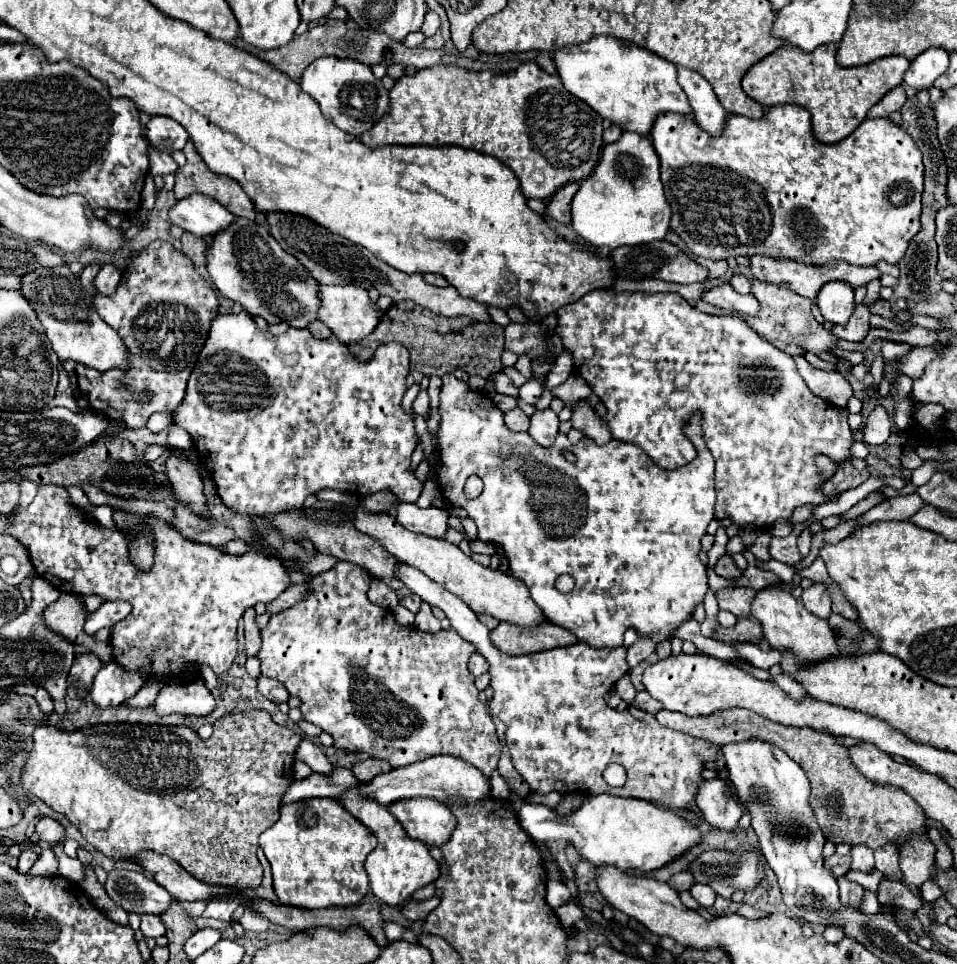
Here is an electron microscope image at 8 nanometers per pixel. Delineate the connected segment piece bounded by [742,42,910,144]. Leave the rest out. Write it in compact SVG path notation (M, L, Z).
M792 44L780 46L776 52L754 64L742 78L746 96L762 106L796 104L810 112L812 134L824 144L834 144L850 136L866 118L868 110L880 102L892 88L904 82L904 72L910 66L906 56L886 56L856 68L836 64L836 44L824 44L806 54Z

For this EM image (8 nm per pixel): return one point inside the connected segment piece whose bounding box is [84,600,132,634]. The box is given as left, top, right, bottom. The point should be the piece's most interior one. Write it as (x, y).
(109, 613)

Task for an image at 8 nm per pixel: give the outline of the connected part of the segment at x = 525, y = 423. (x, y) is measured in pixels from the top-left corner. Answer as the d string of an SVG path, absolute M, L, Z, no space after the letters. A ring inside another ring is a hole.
M512 408L512 410L504 412L504 424L512 432L528 432L530 418L520 408Z

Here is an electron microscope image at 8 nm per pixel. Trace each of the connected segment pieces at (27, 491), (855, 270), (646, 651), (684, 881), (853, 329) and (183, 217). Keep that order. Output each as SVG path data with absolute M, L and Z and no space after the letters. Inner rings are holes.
M20 480L20 500L18 500L18 504L16 504L16 508L12 512L20 512L20 508L28 506L34 500L36 492L38 492L38 484L36 482Z
M752 256L750 258L750 270L754 274L754 278L758 278L760 282L768 282L774 286L784 286L804 298L816 298L820 288L830 282L830 280L846 280L852 288L860 288L866 286L870 280L880 278L880 270L876 266L852 266L840 260L828 262L824 266L810 266L810 264L800 264L794 260L784 260L784 258L770 258L770 256Z
M638 640L636 644L632 644L632 646L628 648L628 666L630 666L630 668L638 666L642 660L646 660L646 658L654 652L654 648L656 648L656 642L652 644L652 642L648 642L648 640Z
M686 870L686 872L680 872L680 874L674 874L672 876L672 880L668 882L676 892L684 892L684 890L688 890L692 884L694 884L694 876L692 876L692 872L690 870Z
M858 304L848 320L848 324L842 324L842 326L834 326L832 328L832 334L836 338L842 338L842 340L848 340L848 342L862 342L870 330L870 310L868 306L864 304Z
M192 194L180 200L170 210L170 218L172 224L200 238L216 236L220 228L228 228L228 224L232 224L234 220L234 216L224 206L220 206L216 200L204 194Z

